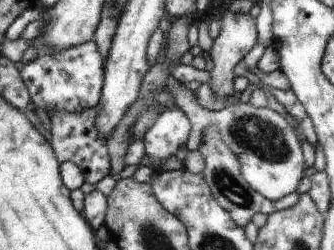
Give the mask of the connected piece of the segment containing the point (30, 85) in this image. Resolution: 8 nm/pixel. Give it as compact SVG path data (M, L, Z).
M42 36L33 41L31 46L35 48L35 57L20 66L20 74L25 87L31 93L30 101L35 101L39 109L46 113L49 111L79 113L83 109L93 109L100 104L105 59L99 53L99 47L94 39L59 52L48 47Z

